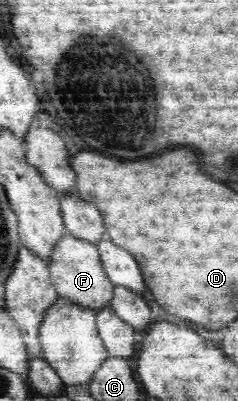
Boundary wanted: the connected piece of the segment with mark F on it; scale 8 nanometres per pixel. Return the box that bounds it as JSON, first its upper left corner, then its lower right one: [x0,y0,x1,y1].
[47,235,116,312]

